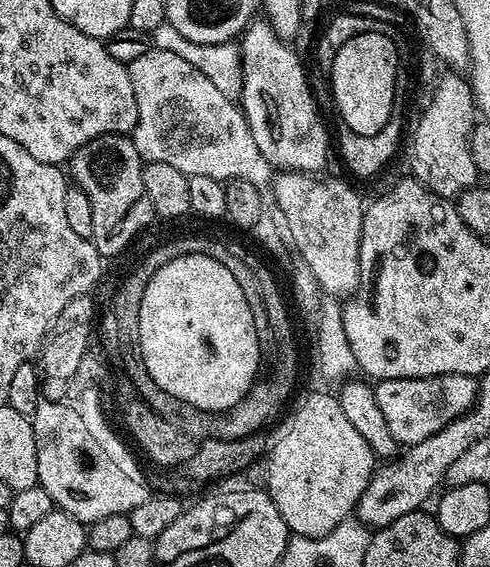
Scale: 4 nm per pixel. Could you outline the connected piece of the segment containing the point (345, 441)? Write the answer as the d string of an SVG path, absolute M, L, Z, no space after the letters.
M335 394L332 395L308 395L296 408L292 411L292 416L285 421L280 427L280 432L276 435L276 444L271 444L270 450L266 455L266 462L268 464L268 486L266 488L268 495L274 501L274 505L278 509L278 513L282 517L282 521L286 521L289 532L292 535L301 535L302 537L310 537L317 539L323 535L329 535L331 531L336 528L345 519L349 518L356 510L356 503L362 497L362 493L366 489L366 485L371 481L374 468L377 466L378 458L375 452L372 451L370 445L357 429L351 425L349 418L342 411L342 405L339 404L338 398Z

